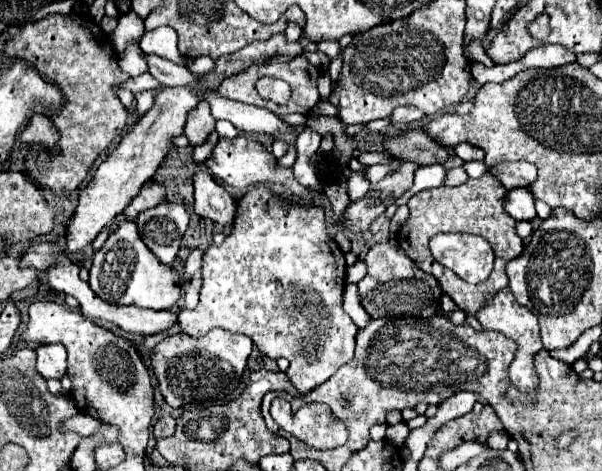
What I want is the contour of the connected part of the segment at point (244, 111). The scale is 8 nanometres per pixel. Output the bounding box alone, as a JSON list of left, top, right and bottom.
[202,90,296,166]

